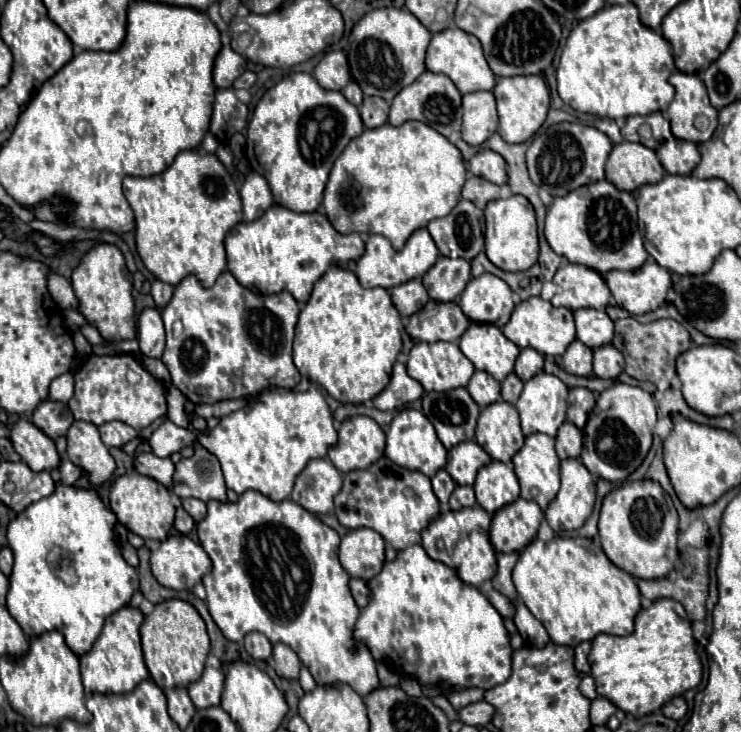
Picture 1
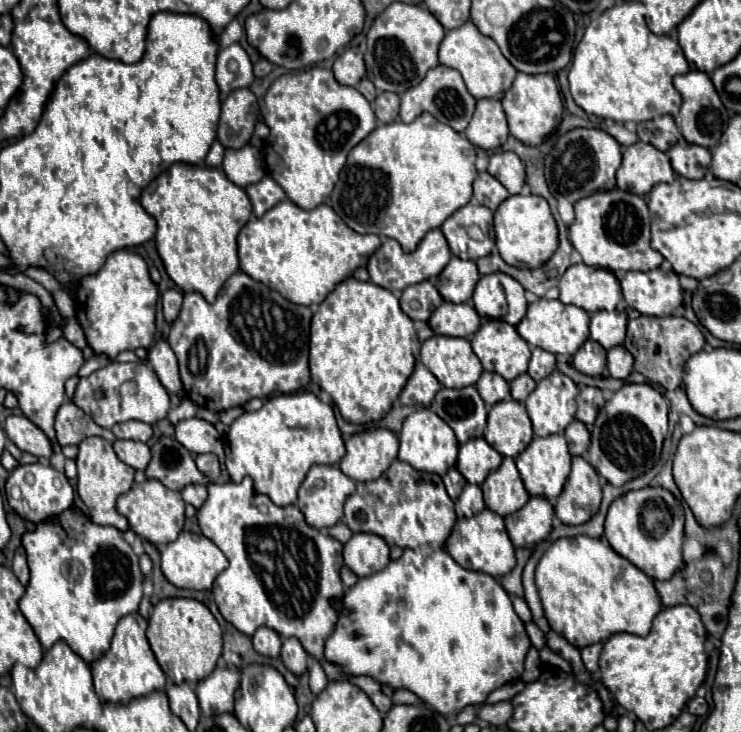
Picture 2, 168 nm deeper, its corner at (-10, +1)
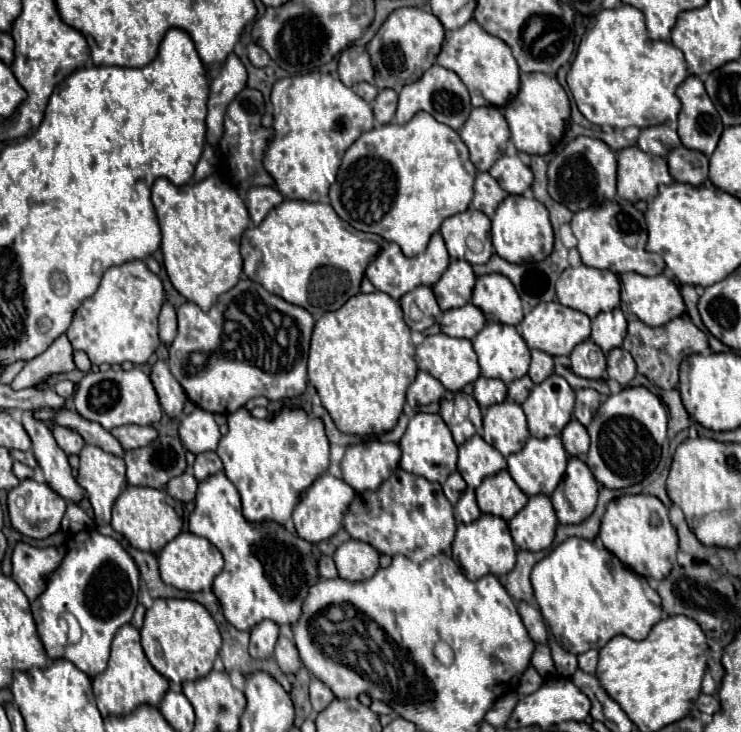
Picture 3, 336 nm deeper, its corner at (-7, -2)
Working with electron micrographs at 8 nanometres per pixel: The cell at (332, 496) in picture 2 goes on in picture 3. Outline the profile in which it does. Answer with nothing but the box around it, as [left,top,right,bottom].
[293,474,355,544]

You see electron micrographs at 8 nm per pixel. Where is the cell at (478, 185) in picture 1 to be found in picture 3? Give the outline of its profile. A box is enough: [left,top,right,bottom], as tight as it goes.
[473,172,507,218]

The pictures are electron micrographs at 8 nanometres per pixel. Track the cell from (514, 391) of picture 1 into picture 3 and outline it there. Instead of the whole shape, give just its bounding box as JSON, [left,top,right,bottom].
[507,376,535,404]

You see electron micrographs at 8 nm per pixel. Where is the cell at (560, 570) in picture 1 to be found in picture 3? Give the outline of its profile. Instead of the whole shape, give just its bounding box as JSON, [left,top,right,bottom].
[531,537,661,654]

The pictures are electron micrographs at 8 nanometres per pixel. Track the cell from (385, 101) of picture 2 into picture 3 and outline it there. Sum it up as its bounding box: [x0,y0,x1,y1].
[373,88,397,124]

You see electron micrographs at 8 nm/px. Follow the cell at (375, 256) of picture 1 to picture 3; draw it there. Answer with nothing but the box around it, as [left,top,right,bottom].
[365,232,449,300]

